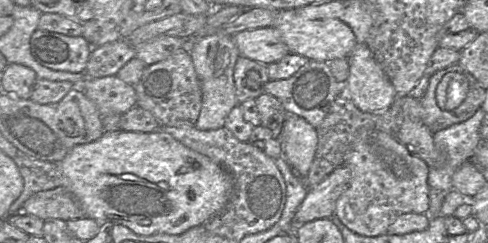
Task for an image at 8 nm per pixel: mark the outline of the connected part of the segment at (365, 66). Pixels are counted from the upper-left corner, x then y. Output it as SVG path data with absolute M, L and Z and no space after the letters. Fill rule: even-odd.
M365 43L354 46L347 57L349 76L345 93L364 112L379 113L388 109L398 96L388 77Z

